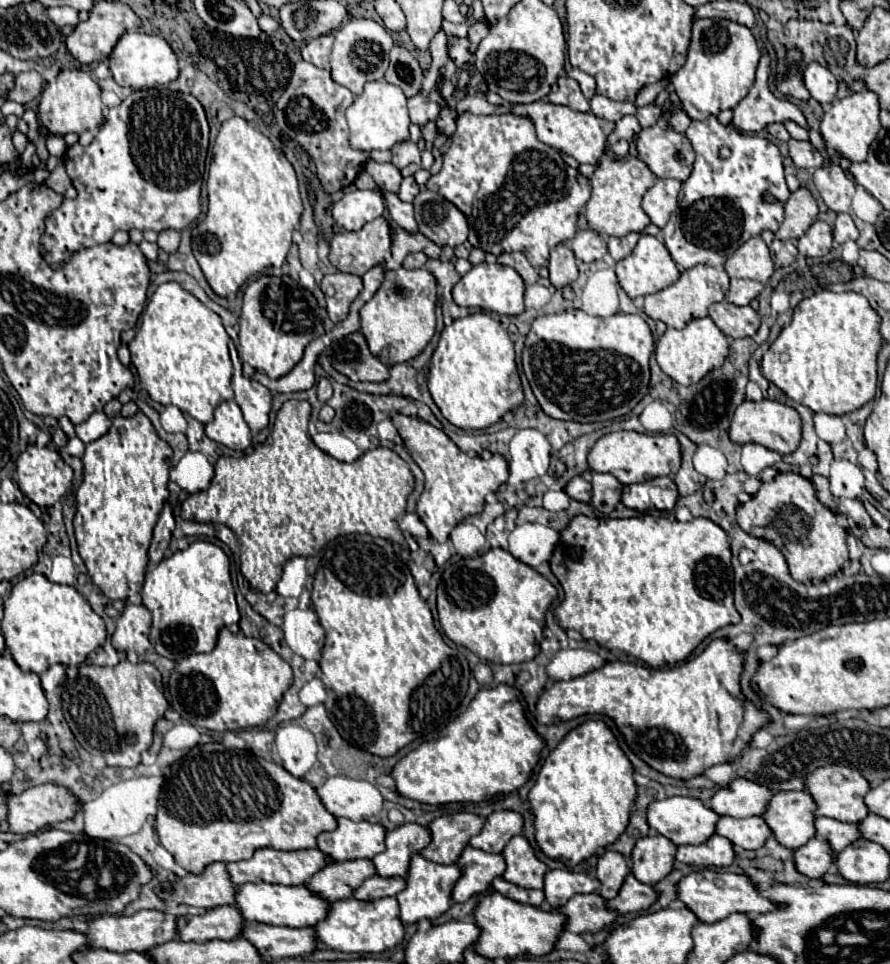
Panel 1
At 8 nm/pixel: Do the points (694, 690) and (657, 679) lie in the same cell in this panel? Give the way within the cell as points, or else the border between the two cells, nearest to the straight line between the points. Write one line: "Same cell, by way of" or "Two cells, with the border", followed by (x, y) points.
Same cell, by way of (678, 678)

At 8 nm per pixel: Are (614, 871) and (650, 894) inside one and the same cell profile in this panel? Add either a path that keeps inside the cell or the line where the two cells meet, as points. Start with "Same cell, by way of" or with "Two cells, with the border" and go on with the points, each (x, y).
Two cells, with the border (606, 900), (615, 898), (615, 895), (618, 895), (626, 876), (631, 873)

